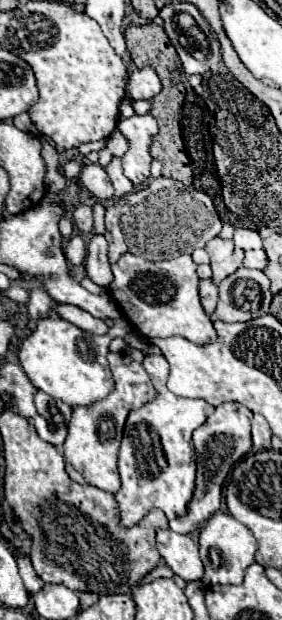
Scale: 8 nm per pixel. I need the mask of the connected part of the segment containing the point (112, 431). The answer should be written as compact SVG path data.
M108 352L108 362L110 362L112 376L114 376L114 390L104 400L98 400L90 406L74 408L62 452L64 452L64 460L72 464L86 478L90 486L96 486L106 492L118 492L120 476L116 468L116 454L118 454L118 446L122 440L124 422L132 408L140 408L146 402L156 398L156 388L152 386L152 380L148 372L144 370L144 366L132 360L130 354Z

